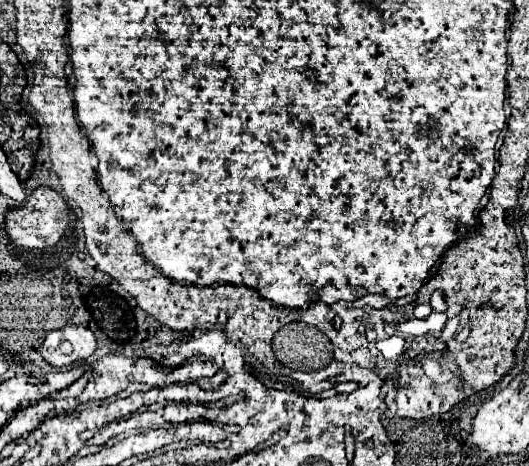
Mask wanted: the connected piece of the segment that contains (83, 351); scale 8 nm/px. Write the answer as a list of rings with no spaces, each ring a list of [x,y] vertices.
[[[67,325],[65,329],[51,331],[41,347],[43,359],[53,367],[69,367],[85,361],[97,349],[97,339],[87,327]]]

